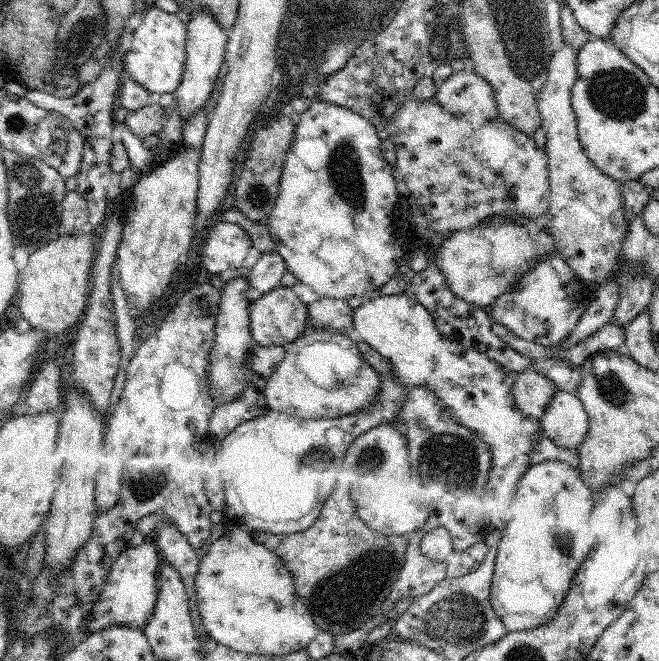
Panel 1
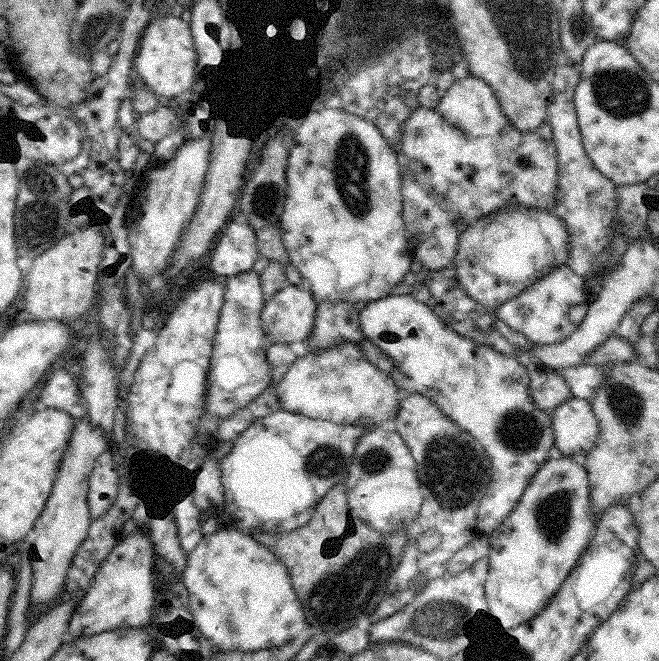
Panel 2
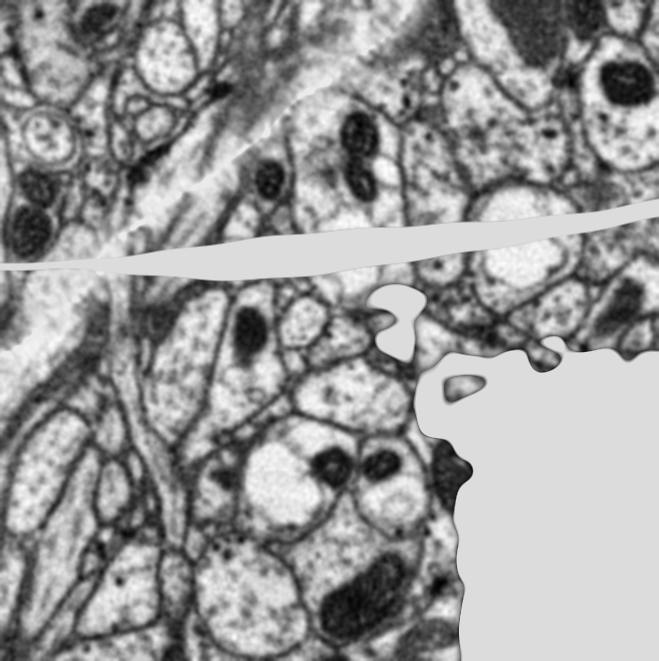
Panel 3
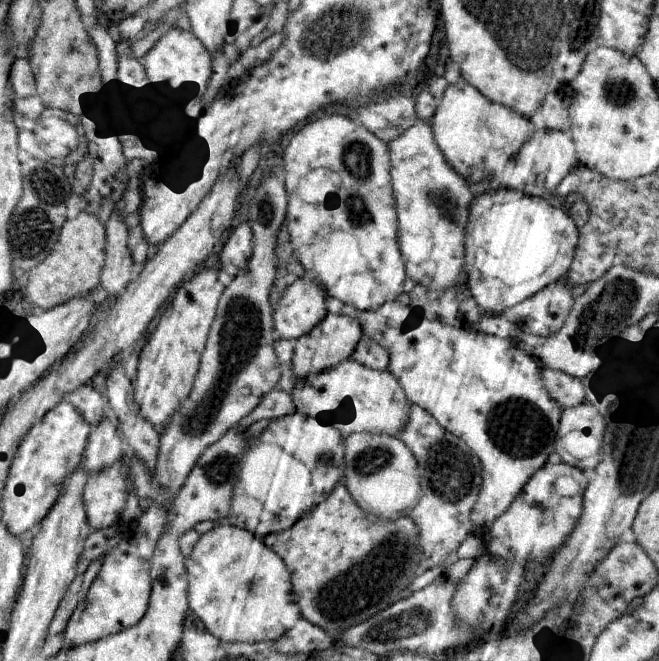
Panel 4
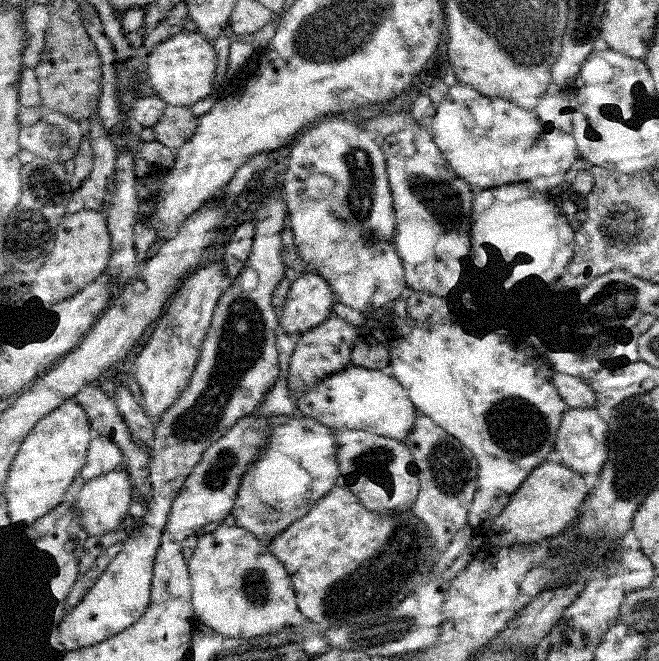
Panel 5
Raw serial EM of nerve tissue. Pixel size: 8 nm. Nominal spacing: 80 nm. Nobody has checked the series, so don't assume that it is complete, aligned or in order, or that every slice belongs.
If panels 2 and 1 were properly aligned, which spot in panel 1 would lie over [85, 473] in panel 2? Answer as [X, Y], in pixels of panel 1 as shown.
[92, 471]

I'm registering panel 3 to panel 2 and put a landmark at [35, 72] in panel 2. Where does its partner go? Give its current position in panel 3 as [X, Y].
[27, 69]

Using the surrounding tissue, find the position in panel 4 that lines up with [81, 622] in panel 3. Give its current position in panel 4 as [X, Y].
[74, 625]

